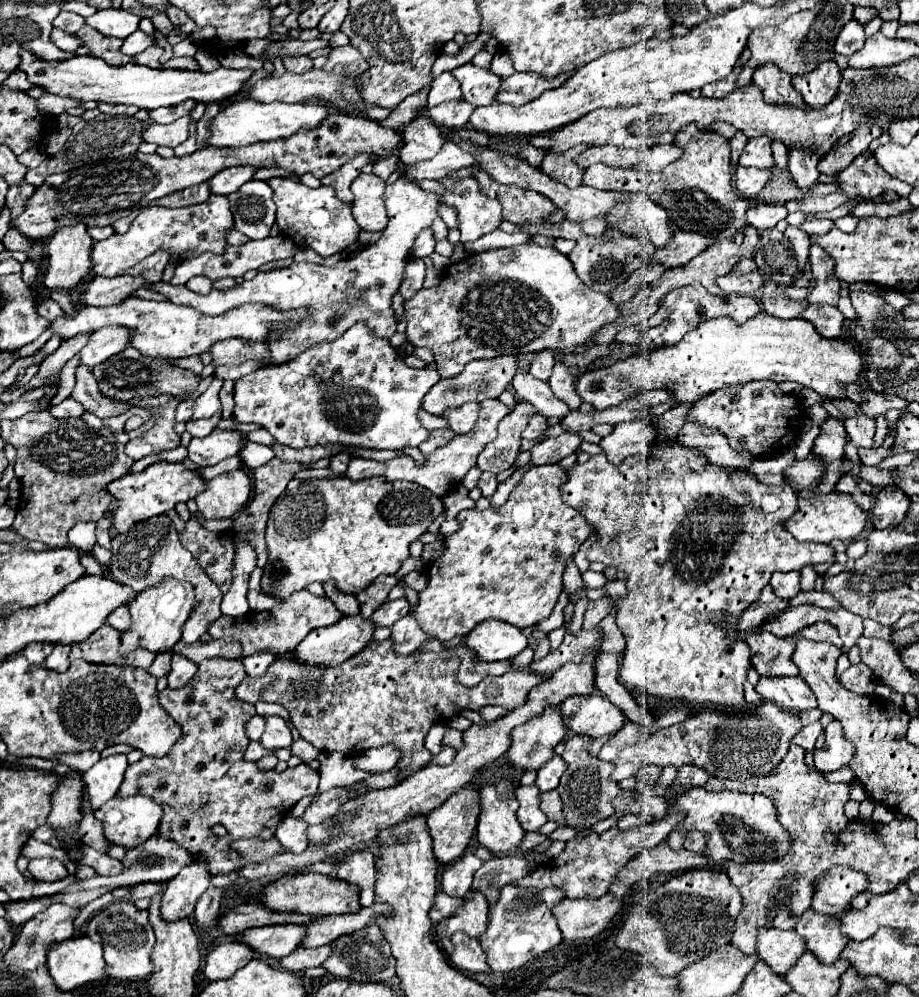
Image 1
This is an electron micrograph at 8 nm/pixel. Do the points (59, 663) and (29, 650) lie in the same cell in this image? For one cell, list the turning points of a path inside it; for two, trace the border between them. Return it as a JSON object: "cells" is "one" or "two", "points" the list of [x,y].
{"cells":"two","points":[[43,664],[44,659],[46,659],[46,657],[48,657],[48,655],[50,655],[50,653],[52,653],[52,651],[54,650],[55,644]]}

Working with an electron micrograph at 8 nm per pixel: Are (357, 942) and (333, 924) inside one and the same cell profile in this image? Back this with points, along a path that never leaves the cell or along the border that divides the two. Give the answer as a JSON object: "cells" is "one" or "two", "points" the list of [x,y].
{"cells":"two","points":[[331,945],[334,941],[336,941],[336,939],[342,938],[346,935],[351,935],[356,931],[364,929],[364,927],[374,926],[377,924]]}

